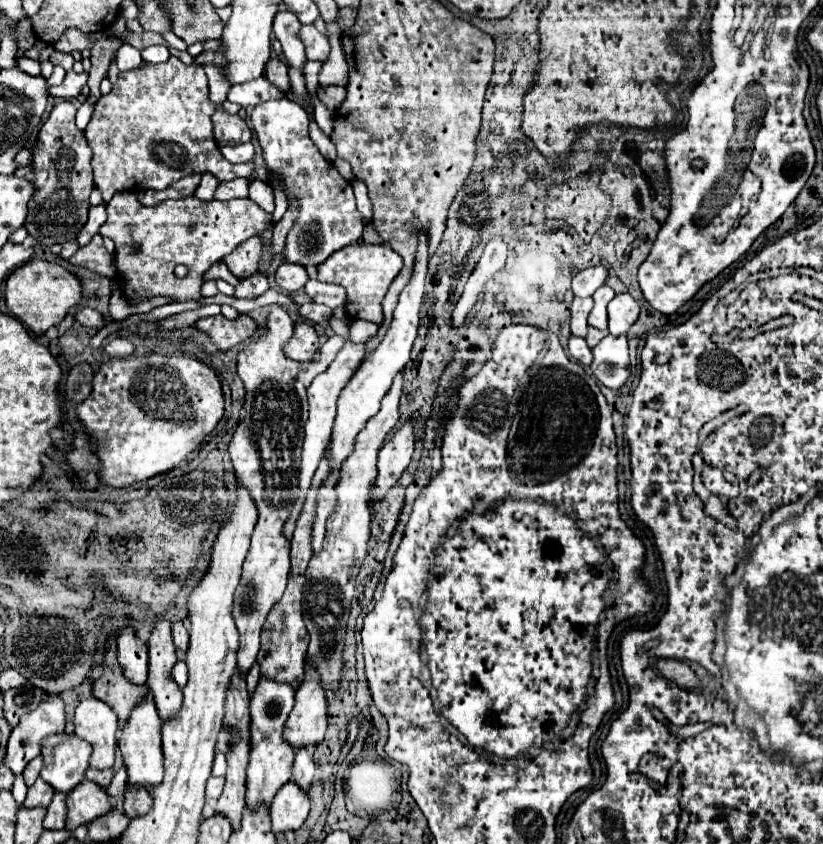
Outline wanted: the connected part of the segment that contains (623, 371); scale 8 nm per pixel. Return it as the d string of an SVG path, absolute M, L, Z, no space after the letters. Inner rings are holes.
M605 336L593 348L593 376L607 388L619 390L629 378L629 350L627 336Z

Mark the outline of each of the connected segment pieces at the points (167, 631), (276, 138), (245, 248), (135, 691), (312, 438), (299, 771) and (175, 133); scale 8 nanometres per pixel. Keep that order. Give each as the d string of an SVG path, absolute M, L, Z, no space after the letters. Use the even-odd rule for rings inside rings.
M159 620L151 630L151 638L149 638L147 646L149 646L147 686L157 704L159 716L163 720L167 720L173 712L177 712L181 708L181 702L183 702L181 688L171 678L171 668L177 662L175 644L171 638L171 622Z
M269 100L265 104L257 104L251 112L251 124L257 134L257 140L261 144L263 160L267 172L279 180L285 188L287 200L295 198L299 202L299 216L293 222L293 228L287 234L285 242L285 252L283 260L291 264L301 264L301 266L319 266L323 264L333 252L357 242L363 234L363 216L355 208L355 196L351 184L337 172L335 166L331 166L317 150L317 146L309 138L309 116L307 112L291 102L291 100Z
M253 236L245 242L241 242L233 254L225 256L225 264L237 278L247 278L259 270L259 258L263 254L261 238Z
M113 634L107 636L107 646L105 646L105 662L103 662L103 674L93 682L93 696L107 702L115 714L119 716L121 722L125 722L135 708L135 704L145 698L147 688L137 686L129 682L123 676L123 670L117 662L117 648L115 648L115 638Z
M330 318L330 326L336 334L345 338L345 346L341 348L341 352L337 354L337 358L331 362L331 366L319 374L313 384L307 390L309 396L309 420L305 422L305 438L303 438L303 454L301 454L301 468L299 468L299 488L301 488L301 496L303 490L311 486L311 478L323 458L323 452L329 444L329 436L331 436L331 428L333 428L333 420L335 420L335 410L337 410L337 396L339 392L345 388L345 384L351 380L351 376L355 374L355 370L359 368L359 364L365 358L365 344L353 344L349 342L348 326L337 318Z
M299 748L295 752L293 764L293 782L297 782L303 790L309 790L309 784L315 778L315 760L307 748Z
M171 56L165 64L147 64L137 70L119 72L119 80L109 94L99 98L93 118L85 128L93 150L95 188L101 190L103 202L109 202L117 192L164 190L185 174L209 172L219 182L251 176L253 162L229 164L221 156L213 140L213 110L215 104L209 100L207 76L201 66L185 66L179 58ZM173 140L185 144L185 160L181 162L173 162ZM179 164L183 172L179 172Z

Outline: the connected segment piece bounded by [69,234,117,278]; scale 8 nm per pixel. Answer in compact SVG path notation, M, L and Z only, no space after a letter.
M101 234L93 236L93 240L87 246L83 246L81 250L77 250L75 256L69 258L69 262L75 264L75 266L83 266L83 268L87 268L91 272L103 274L107 278L115 278L117 276L115 256L105 250Z

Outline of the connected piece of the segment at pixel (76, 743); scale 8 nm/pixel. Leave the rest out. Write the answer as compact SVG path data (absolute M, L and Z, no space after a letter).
M57 734L41 742L41 756L45 758L41 778L67 794L85 778L91 748L75 734Z

